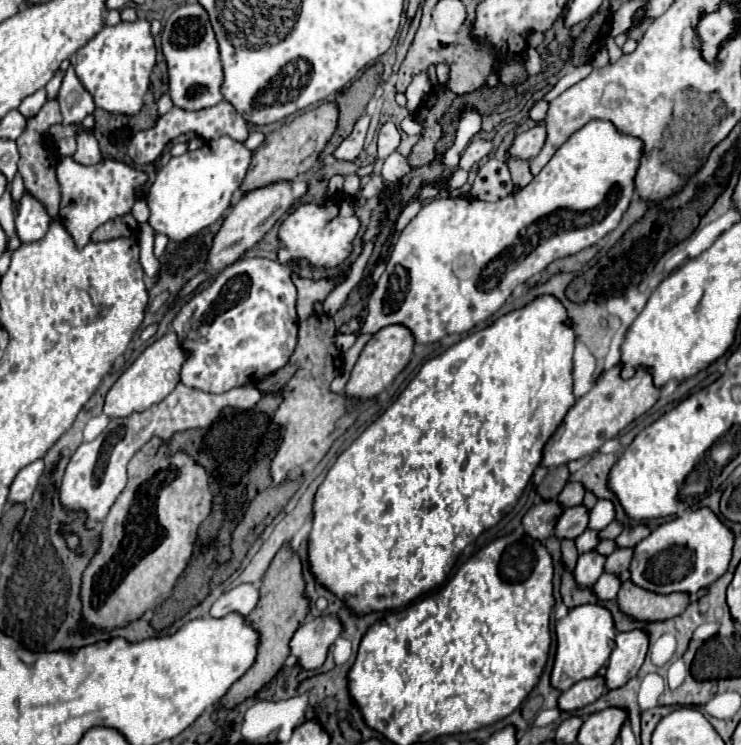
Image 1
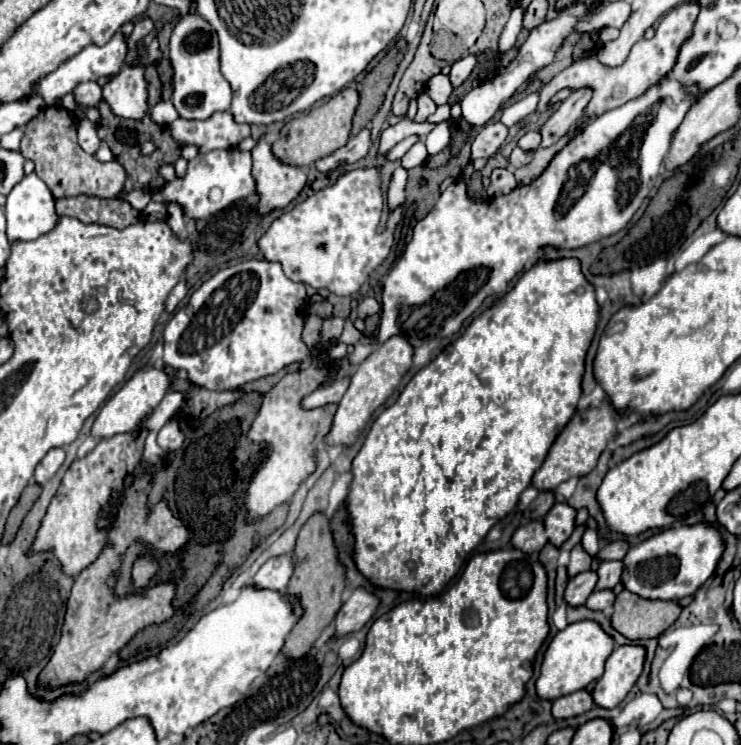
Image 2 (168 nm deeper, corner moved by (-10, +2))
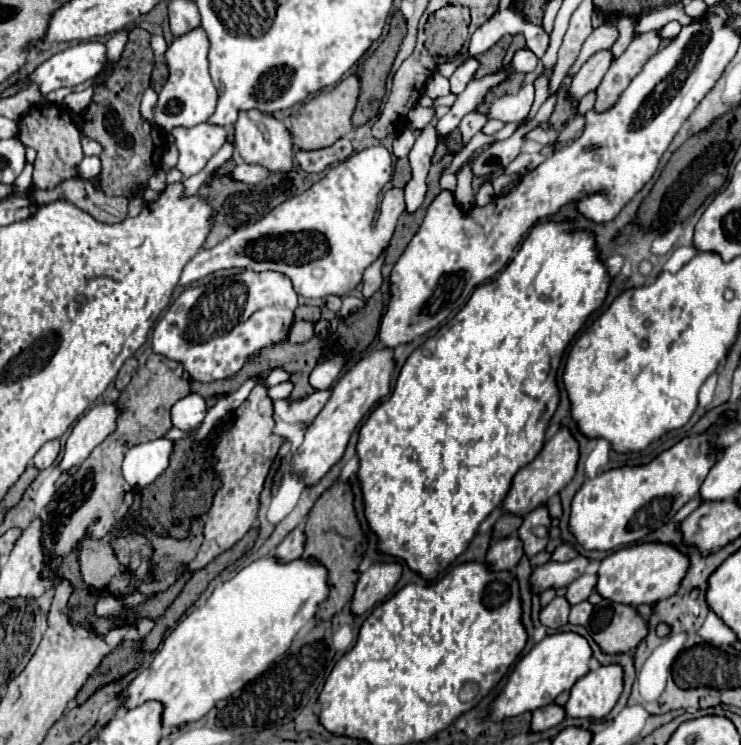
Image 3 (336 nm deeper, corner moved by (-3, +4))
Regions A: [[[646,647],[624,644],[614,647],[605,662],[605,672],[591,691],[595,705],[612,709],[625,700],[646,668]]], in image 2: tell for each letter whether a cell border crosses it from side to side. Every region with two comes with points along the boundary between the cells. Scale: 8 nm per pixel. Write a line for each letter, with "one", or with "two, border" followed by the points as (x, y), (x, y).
A: one

